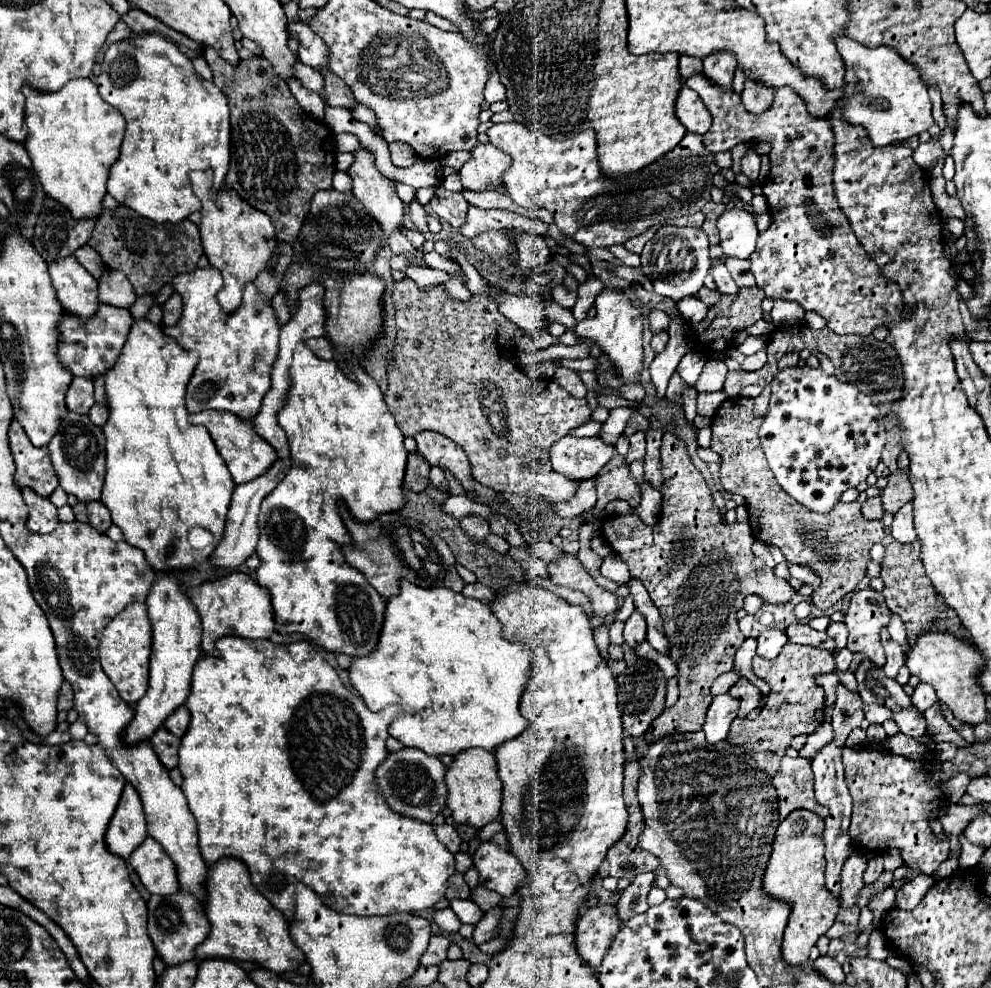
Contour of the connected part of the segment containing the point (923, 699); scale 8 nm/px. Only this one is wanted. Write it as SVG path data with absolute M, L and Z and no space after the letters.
M918 684L916 690L914 690L914 696L912 696L912 702L914 702L914 706L916 706L918 710L924 712L924 710L932 708L932 706L938 702L938 696L936 696L936 692L934 692L932 686Z

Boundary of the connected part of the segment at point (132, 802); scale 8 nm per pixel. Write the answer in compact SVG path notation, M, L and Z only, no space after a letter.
M126 784L110 826L106 828L104 842L112 854L128 860L132 850L136 850L136 846L140 846L146 836L146 820L140 796L132 784Z

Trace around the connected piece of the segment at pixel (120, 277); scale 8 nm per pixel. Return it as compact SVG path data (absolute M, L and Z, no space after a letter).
M106 270L98 282L98 298L102 304L130 310L130 306L136 302L138 296L134 294L130 280L122 272Z

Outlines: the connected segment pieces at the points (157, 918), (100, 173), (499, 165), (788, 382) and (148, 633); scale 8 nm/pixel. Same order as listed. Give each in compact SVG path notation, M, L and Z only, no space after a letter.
M176 892L172 896L150 896L148 900L148 934L160 960L166 966L176 966L194 960L194 948L206 940L210 932L210 922L204 916L198 900L186 892Z
M70 80L60 92L44 94L36 92L30 86L24 86L26 96L26 128L28 138L24 142L24 148L28 150L32 158L32 166L38 174L38 180L46 192L48 198L54 198L58 204L62 204L74 220L88 220L98 218L102 214L102 200L106 196L106 180L110 174L110 166L118 160L120 144L124 136L124 118L114 110L108 102L104 102L98 94L98 88L92 80Z
M478 144L472 150L472 158L458 172L466 190L486 190L502 182L502 172L512 164L510 154L498 150L494 144Z
M822 368L778 370L770 386L770 408L760 426L760 446L770 470L796 502L828 514L848 488L856 488L878 466L886 444L884 416L858 386L840 382Z
M146 604L126 606L126 610L122 610L104 628L104 634L102 634L100 646L98 646L98 658L100 658L102 670L112 680L120 698L126 704L136 704L146 694L150 650L152 650L152 628L150 628Z

